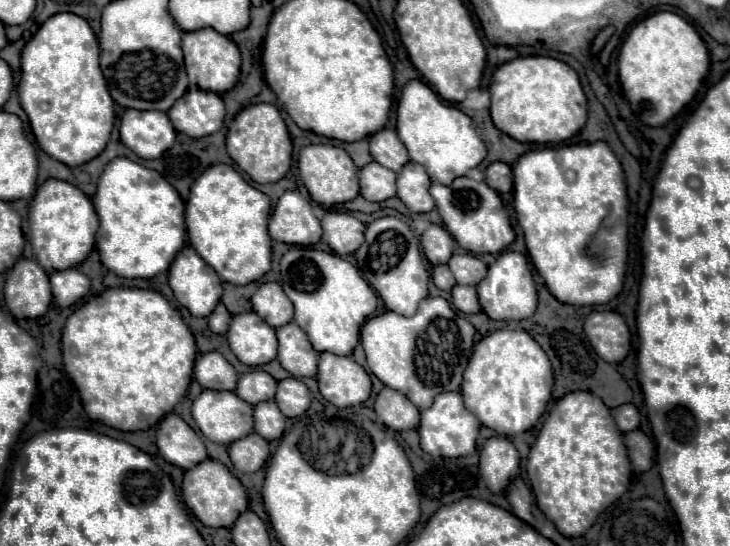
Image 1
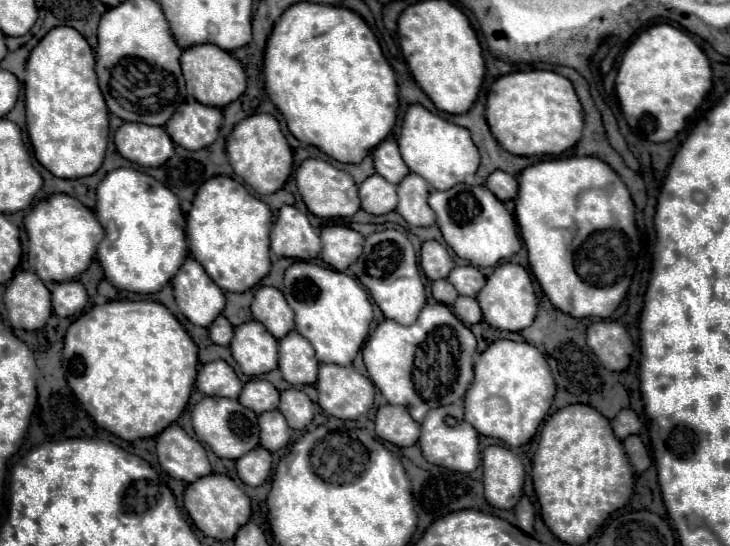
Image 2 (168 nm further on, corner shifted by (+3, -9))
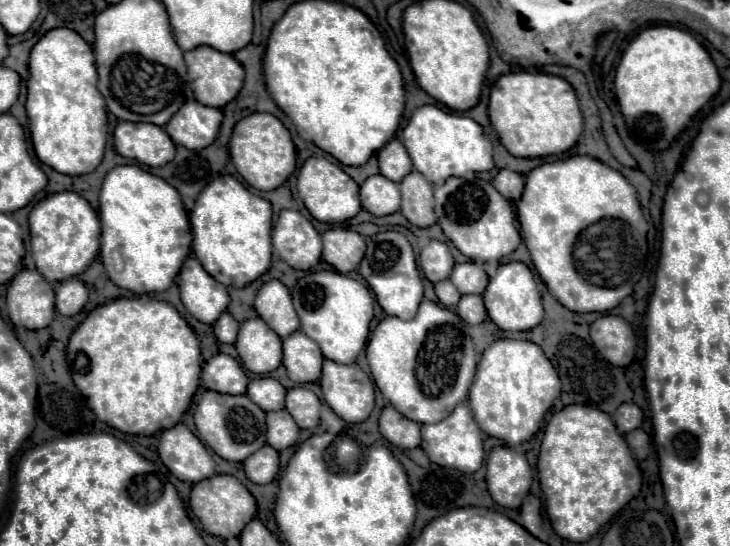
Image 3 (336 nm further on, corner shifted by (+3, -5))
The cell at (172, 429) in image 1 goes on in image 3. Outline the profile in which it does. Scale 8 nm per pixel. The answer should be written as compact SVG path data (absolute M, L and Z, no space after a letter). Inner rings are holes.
M184 423L162 431L158 455L170 473L182 481L198 483L214 475L210 453Z

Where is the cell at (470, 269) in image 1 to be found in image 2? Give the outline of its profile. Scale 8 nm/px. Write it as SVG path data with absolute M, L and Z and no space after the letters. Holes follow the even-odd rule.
M464 265L464 267L454 267L448 275L448 281L456 287L456 291L460 295L468 295L468 297L476 297L478 291L484 287L486 277L472 265Z

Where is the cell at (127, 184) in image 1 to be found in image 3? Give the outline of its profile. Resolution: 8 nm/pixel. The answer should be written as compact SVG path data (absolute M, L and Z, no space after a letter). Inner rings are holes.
M118 165L108 171L99 196L98 215L101 224L102 247L100 257L108 277L122 289L132 293L160 293L166 291L180 271L180 263L190 255L190 221L178 191L162 177L144 171L138 165Z

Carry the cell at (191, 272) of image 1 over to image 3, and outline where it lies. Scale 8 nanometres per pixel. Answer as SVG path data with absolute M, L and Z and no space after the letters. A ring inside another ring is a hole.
M192 255L180 269L178 287L184 307L202 323L214 323L230 303L226 287L216 283Z

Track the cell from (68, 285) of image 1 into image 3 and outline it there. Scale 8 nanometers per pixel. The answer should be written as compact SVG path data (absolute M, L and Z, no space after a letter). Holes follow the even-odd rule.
M66 279L56 287L56 309L60 315L76 315L88 301L88 289L80 279Z

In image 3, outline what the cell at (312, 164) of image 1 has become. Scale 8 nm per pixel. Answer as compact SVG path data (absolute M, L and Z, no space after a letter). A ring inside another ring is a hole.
M310 157L304 161L298 173L298 195L302 197L310 215L324 223L336 223L352 219L362 207L358 197L358 185L338 165L324 157Z

